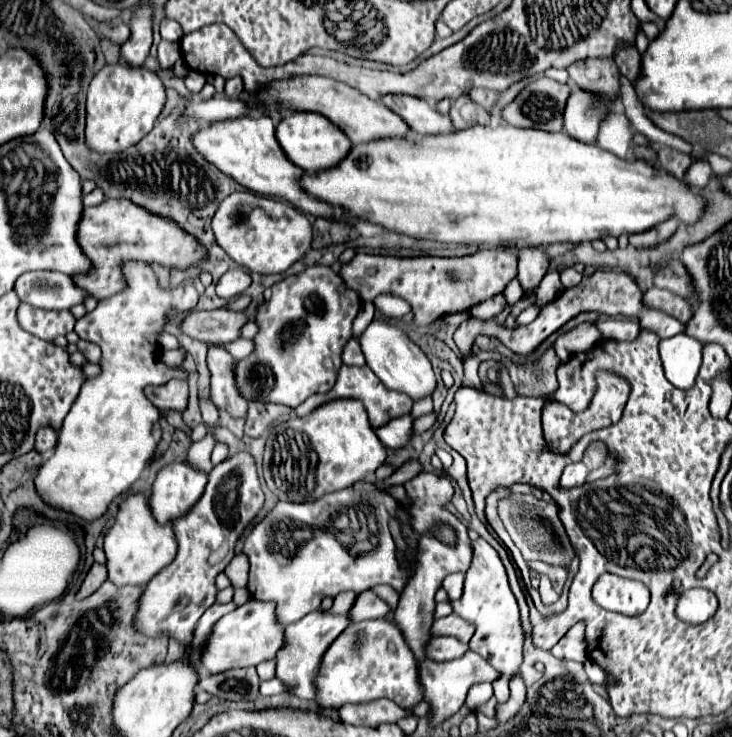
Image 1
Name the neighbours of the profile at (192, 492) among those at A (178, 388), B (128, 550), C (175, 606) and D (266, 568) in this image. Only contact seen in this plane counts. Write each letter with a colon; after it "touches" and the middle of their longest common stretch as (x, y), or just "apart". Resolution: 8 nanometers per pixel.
A: apart
B: touches (153, 514)
C: touches (196, 501)
D: apart

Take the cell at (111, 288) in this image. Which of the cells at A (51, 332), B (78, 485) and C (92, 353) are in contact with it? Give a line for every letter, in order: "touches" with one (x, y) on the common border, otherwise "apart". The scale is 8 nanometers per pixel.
A: apart
B: touches (123, 276)
C: apart

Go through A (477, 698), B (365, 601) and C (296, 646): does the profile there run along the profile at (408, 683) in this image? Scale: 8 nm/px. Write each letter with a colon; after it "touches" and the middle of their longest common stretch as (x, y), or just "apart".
A: apart
B: touches (369, 619)
C: touches (322, 657)

